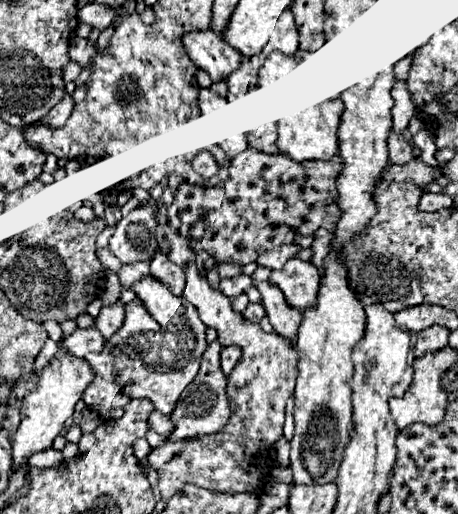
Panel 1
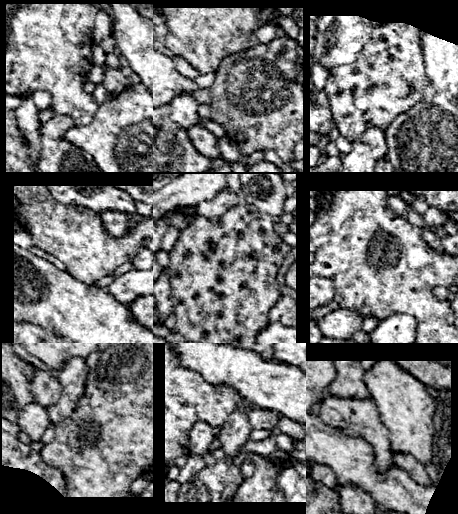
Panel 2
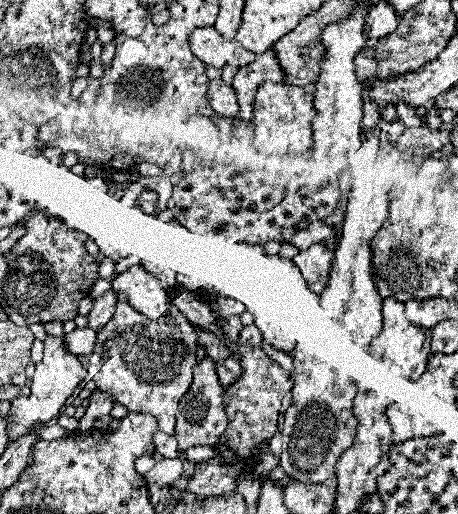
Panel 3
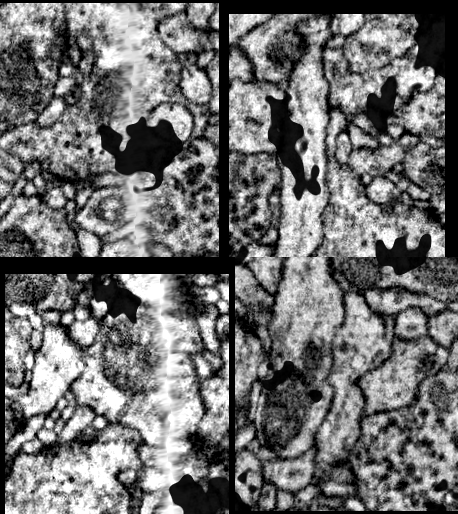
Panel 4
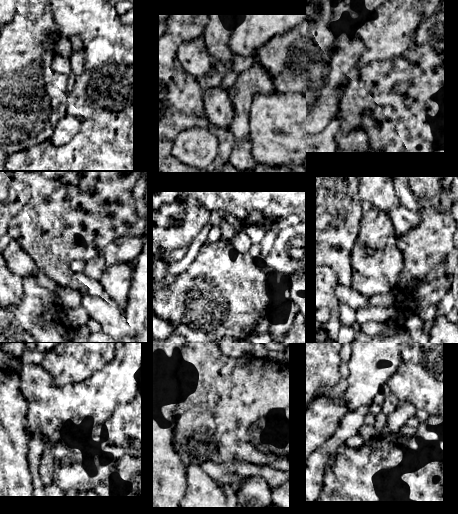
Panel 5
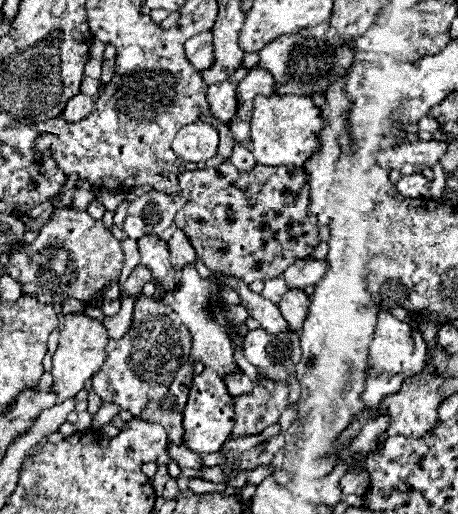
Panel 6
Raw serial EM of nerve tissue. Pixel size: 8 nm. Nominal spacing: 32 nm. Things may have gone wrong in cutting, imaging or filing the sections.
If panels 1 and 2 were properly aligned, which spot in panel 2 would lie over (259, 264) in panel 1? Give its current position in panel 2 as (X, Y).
(163, 267)

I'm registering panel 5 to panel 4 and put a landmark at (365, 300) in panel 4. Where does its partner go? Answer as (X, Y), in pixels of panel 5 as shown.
(205, 473)

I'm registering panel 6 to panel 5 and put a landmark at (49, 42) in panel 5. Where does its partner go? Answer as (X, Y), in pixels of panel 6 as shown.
(81, 46)

